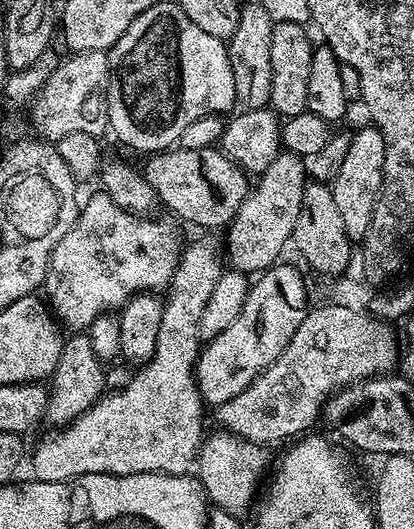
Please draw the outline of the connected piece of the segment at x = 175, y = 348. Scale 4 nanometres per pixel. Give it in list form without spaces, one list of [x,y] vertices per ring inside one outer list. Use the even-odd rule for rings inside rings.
[[[201,235],[198,241],[193,241],[184,246],[181,254],[181,261],[175,267],[175,275],[169,281],[167,292],[164,294],[163,300],[165,306],[163,307],[163,323],[159,323],[159,339],[155,343],[155,355],[144,365],[140,366],[134,372],[131,383],[122,390],[115,390],[113,392],[106,392],[104,397],[100,397],[94,405],[87,411],[83,411],[83,415],[79,415],[71,422],[70,425],[58,428],[53,431],[50,437],[45,437],[37,445],[37,450],[32,450],[31,465],[33,461],[32,476],[39,481],[74,481],[76,477],[83,475],[95,475],[96,473],[106,473],[107,475],[139,475],[140,473],[170,473],[171,475],[179,475],[180,473],[188,474],[194,468],[195,462],[201,451],[201,443],[205,429],[205,412],[207,406],[201,400],[201,392],[197,386],[197,357],[200,355],[203,348],[203,338],[201,335],[201,320],[203,319],[203,311],[207,311],[207,303],[211,299],[211,291],[215,291],[215,287],[219,283],[223,272],[222,261],[222,246],[217,246],[217,241],[213,235]]]

